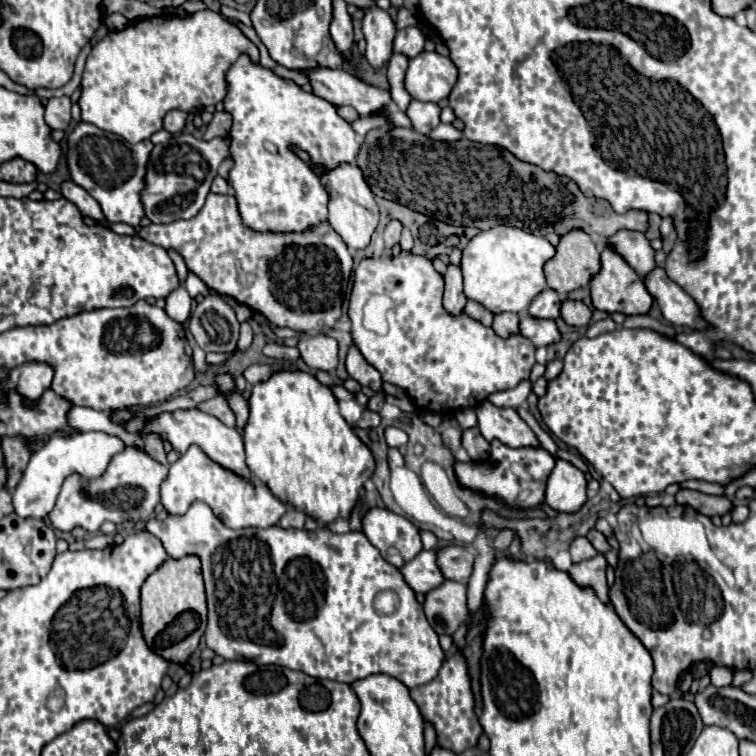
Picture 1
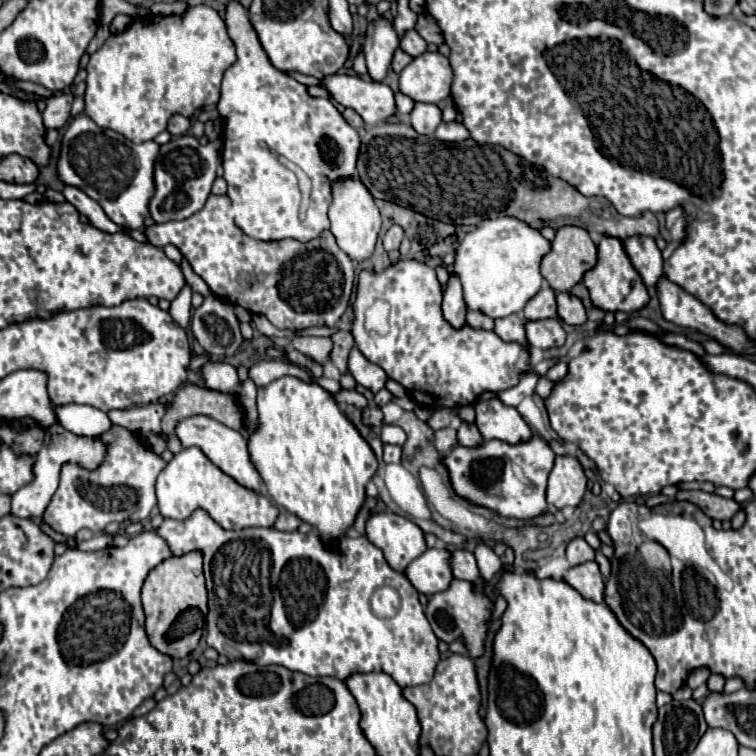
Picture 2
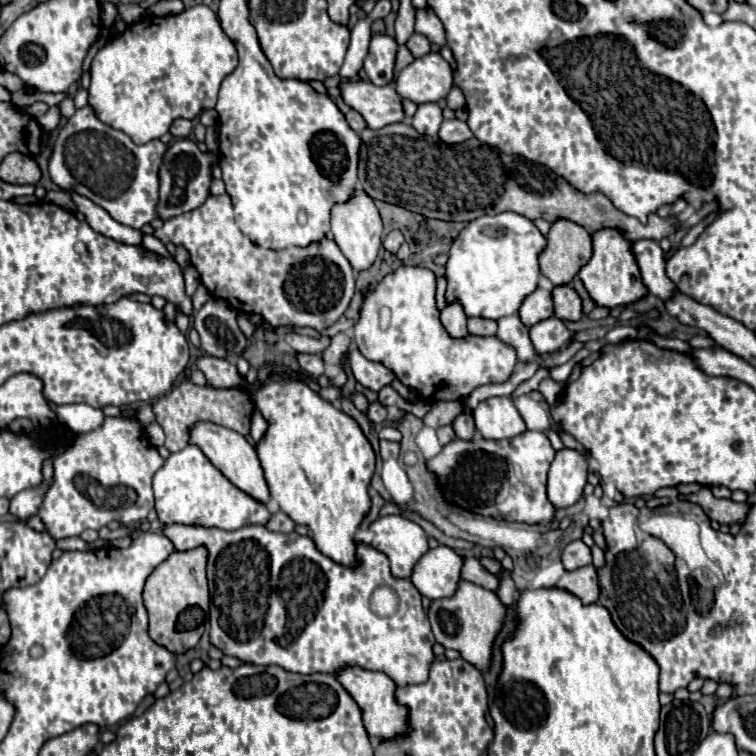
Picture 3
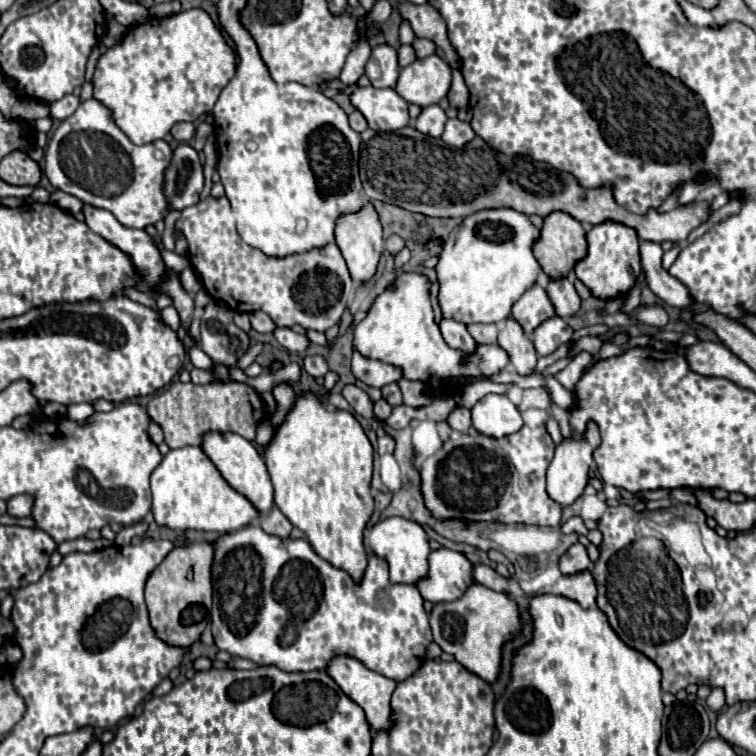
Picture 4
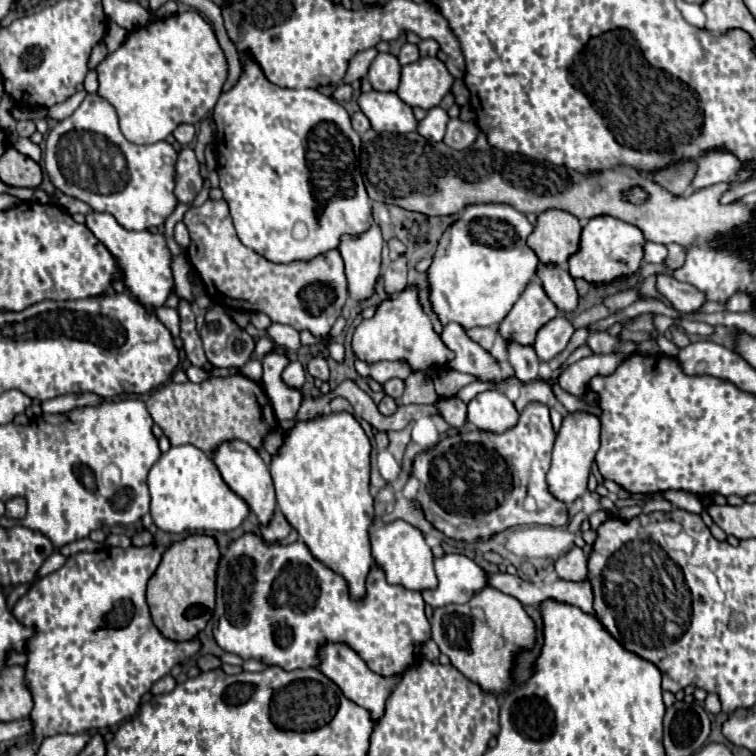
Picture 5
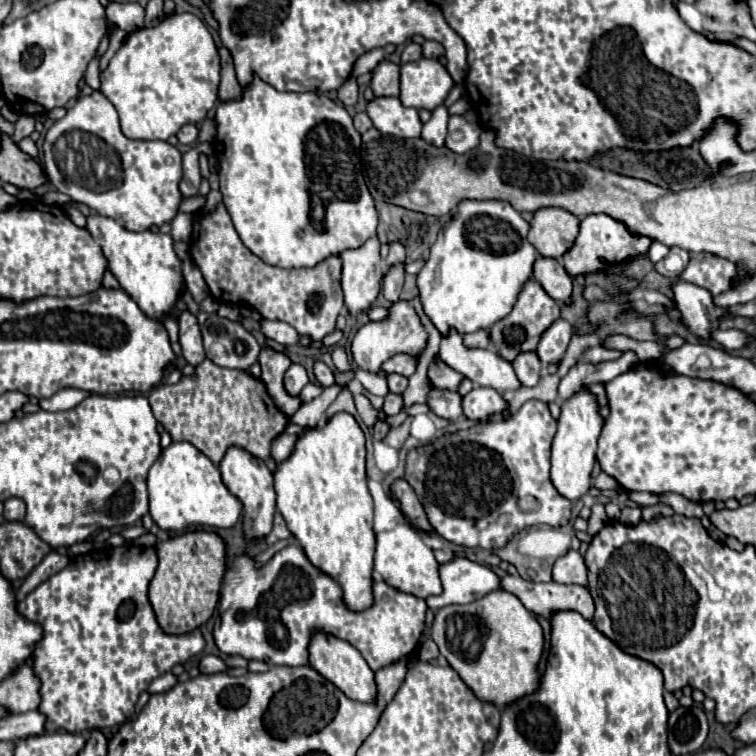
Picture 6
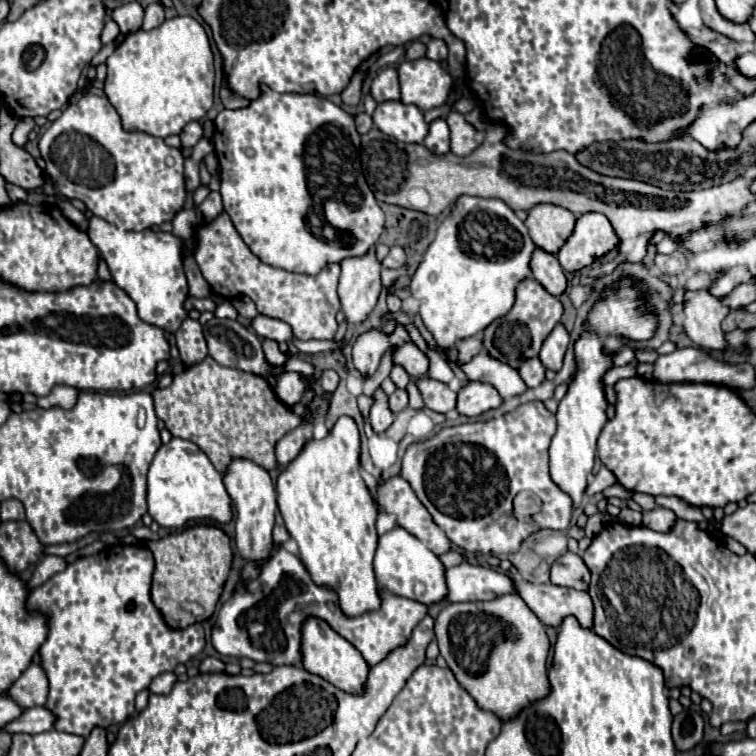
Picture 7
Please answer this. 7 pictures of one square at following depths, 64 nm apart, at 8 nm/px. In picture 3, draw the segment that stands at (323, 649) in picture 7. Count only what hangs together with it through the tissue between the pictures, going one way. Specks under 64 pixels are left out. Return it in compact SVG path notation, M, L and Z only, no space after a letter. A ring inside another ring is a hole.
M344 668L342 672L338 672L338 680L360 706L362 722L370 738L384 742L412 732L412 726L408 724L408 708L396 704L396 684L390 676L386 676L384 672L370 672L362 668Z

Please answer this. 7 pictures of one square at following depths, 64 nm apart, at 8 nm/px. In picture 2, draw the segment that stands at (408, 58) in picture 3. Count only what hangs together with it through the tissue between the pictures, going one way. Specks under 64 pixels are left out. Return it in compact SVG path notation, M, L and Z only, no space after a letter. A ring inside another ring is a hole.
M400 48L394 52L394 58L392 58L392 70L396 72L396 74L400 74L408 64L410 64L410 60L412 60L412 56L408 56L406 52L402 52Z

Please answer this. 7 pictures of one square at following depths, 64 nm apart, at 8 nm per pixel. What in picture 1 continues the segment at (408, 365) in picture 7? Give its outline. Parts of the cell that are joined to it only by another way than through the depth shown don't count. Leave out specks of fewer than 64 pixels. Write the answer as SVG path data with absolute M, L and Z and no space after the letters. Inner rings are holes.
M350 346L348 356L346 356L346 370L350 374L350 378L354 378L356 382L360 382L362 386L370 386L372 390L380 390L382 388L382 380L378 370L374 370L364 356L360 354L360 350L356 346Z

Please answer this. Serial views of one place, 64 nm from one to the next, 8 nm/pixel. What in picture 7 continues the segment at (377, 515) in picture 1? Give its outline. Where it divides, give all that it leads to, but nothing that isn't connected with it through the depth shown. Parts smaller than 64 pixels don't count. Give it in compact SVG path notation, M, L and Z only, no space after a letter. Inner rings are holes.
M396 526L394 530L382 534L378 538L378 550L374 556L374 572L378 578L378 584L392 594L418 600L426 606L440 602L446 596L446 582L444 582L444 566L438 560L438 556L426 548L416 536L412 536L408 530Z

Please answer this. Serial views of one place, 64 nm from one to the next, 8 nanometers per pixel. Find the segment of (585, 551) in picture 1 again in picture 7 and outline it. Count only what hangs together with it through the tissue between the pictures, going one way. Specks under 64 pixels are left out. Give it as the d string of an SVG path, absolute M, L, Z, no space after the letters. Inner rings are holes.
M566 552L564 556L560 556L550 570L550 582L558 584L558 586L568 586L568 588L576 588L576 590L588 590L588 582L590 582L590 572L584 564L584 560L574 554L574 552Z

